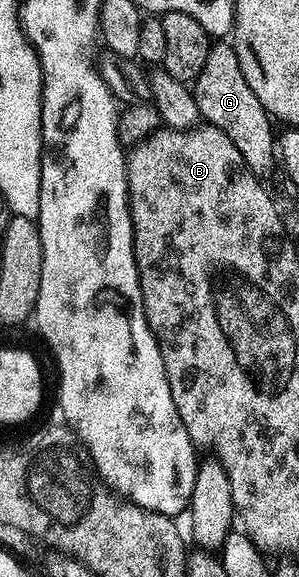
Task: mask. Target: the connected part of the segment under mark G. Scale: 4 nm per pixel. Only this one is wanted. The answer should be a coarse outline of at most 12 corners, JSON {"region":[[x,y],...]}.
{"region":[[230,42],[192,81],[198,115],[260,178],[280,164],[272,118]]}

